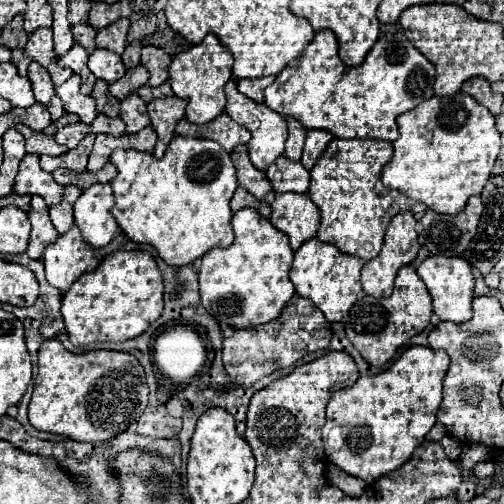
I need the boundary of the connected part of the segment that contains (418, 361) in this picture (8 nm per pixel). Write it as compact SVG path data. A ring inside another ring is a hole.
M426 346L408 348L388 370L373 376L360 376L354 386L346 390L338 390L332 396L332 402L326 410L326 426L324 428L342 428L344 446L340 450L332 450L326 444L326 456L332 464L348 472L350 476L362 478L372 484L380 476L400 468L410 460L416 446L420 446L436 422L436 412L442 402L442 378L448 370L448 354L444 350L430 350Z

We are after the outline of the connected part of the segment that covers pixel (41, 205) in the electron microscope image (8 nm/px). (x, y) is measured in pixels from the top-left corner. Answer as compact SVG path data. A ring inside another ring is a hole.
M32 196L28 218L32 222L32 236L26 252L32 260L40 260L44 248L58 238L58 232L48 216L48 206L40 196Z

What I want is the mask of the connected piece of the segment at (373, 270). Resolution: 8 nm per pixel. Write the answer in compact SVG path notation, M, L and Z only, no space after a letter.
M400 212L392 218L392 222L388 224L386 228L386 238L384 238L384 244L382 244L382 250L380 254L374 258L374 260L368 260L362 268L362 290L374 298L384 298L392 292L394 288L394 278L396 278L396 272L406 266L406 264L412 264L412 260L416 258L418 254L418 232L416 232L416 220L412 216L412 212Z

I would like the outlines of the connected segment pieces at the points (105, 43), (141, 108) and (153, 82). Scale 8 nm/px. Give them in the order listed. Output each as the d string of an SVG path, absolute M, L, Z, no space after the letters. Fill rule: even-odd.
M116 20L116 22L112 22L110 26L98 30L96 46L112 50L116 54L122 54L124 46L126 46L128 28L130 28L130 20Z
M130 94L120 102L120 118L126 124L126 134L136 134L138 130L150 126L146 102L138 94Z
M156 46L142 48L142 64L150 72L150 80L148 80L150 86L160 86L168 80L170 62L172 62L170 54L166 54L162 48L156 48Z

